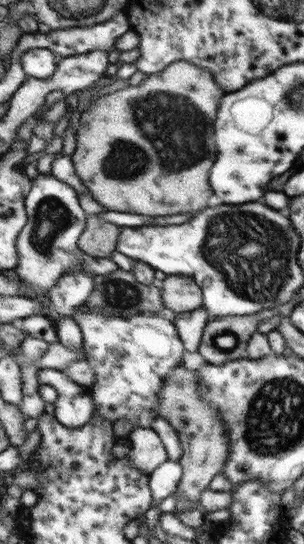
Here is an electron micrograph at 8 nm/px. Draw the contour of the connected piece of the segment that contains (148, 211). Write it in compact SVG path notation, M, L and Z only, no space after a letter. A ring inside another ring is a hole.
M179 61L163 72L151 74L136 86L129 85L115 94L96 98L79 119L75 134L77 145L72 154L75 173L77 171L94 200L106 209L147 216L195 215L214 194L210 177L218 159L215 123L225 94L209 70Z

